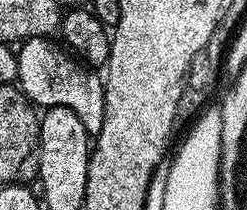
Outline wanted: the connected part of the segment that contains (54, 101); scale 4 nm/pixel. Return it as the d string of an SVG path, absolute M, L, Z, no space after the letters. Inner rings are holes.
M28 37L18 46L18 88L36 106L69 107L69 111L73 111L77 119L81 119L88 135L97 135L103 126L104 78L95 74L98 72L84 67L74 56L66 57L53 42L54 40L45 37Z

